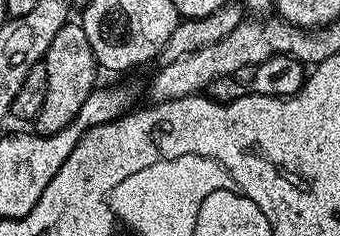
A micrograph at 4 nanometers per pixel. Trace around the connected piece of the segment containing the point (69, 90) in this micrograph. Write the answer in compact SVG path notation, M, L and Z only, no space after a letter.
M68 21L64 27L57 29L57 37L53 37L53 42L49 44L42 64L47 78L45 105L41 105L41 113L33 120L33 127L40 135L52 135L75 120L77 113L81 113L81 105L85 105L89 93L97 86L93 45L89 45L89 37L85 37L82 22Z

